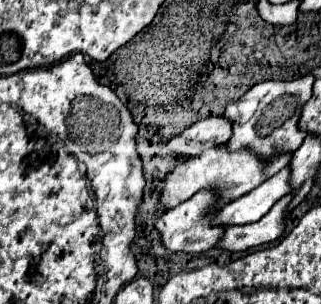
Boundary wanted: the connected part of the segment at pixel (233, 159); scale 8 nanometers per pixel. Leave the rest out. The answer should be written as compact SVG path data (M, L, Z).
M212 147L210 151L204 151L202 155L178 155L180 163L166 175L166 185L160 193L160 213L166 213L170 209L174 209L176 205L184 203L186 199L190 199L196 191L202 189L210 189L216 191L216 209L228 205L230 201L246 195L248 191L252 191L254 187L258 187L262 181L266 181L268 177L276 175L280 169L288 167L290 161L290 153L284 155L276 155L270 161L262 163L252 151L242 149L242 151L226 151L222 147Z

